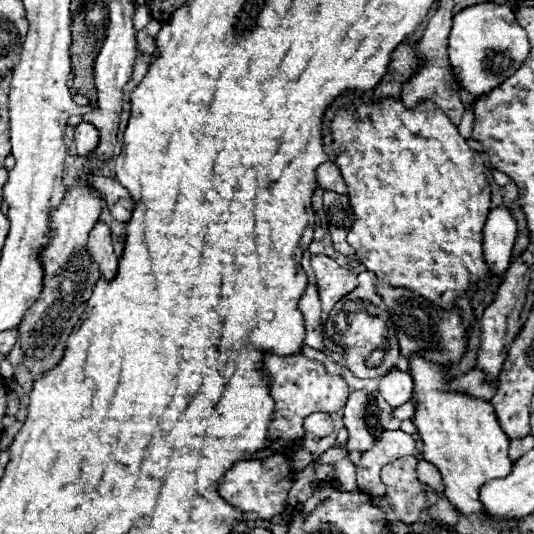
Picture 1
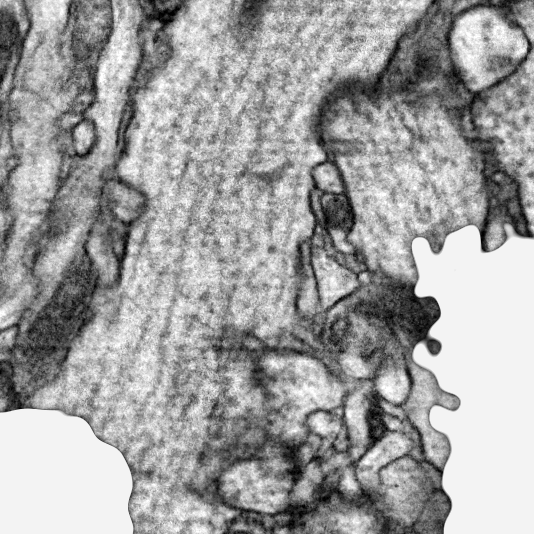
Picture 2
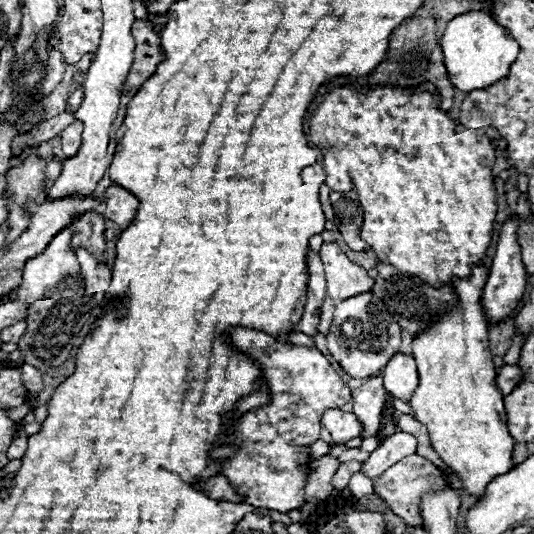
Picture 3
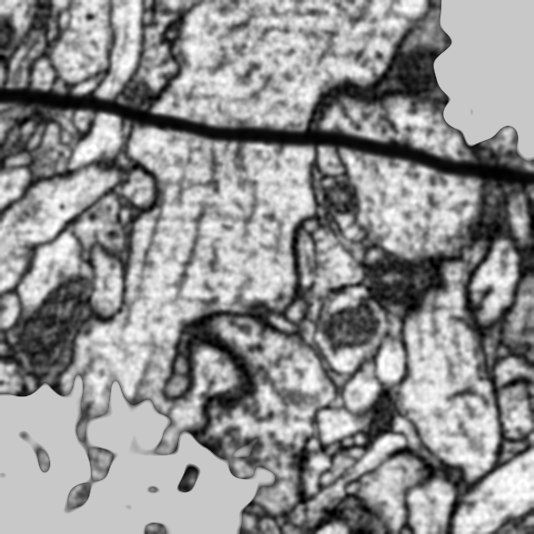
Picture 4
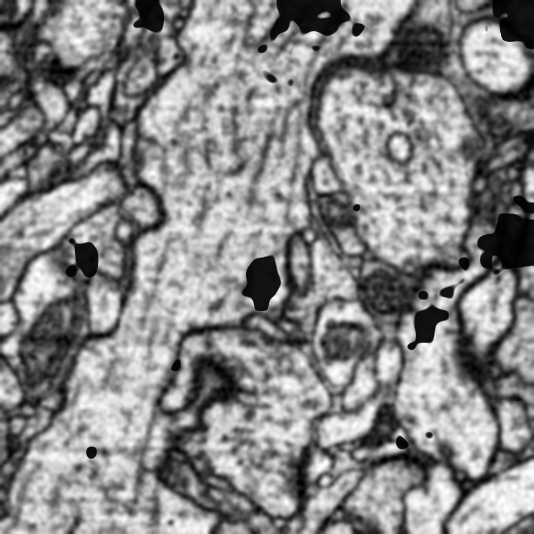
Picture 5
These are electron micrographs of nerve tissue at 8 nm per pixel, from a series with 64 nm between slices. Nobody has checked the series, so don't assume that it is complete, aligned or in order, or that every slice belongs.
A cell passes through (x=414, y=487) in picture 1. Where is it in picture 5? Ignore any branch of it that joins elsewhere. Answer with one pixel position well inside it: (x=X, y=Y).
(x=379, y=502)

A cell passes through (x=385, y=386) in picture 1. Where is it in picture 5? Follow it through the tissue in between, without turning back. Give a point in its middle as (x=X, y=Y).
(x=390, y=359)

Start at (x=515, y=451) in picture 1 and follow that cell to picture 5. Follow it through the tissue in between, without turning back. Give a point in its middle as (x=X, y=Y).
(x=503, y=461)

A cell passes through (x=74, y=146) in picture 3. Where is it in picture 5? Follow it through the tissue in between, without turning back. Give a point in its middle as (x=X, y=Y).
(x=89, y=121)

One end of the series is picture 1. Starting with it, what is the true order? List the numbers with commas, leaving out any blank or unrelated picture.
1, 2, 3, 4, 5

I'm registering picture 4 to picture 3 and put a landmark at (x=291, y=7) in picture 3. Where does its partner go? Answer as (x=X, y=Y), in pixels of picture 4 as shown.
(x=298, y=19)

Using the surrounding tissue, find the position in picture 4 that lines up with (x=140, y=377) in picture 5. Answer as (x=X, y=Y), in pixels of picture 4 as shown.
(x=142, y=367)

